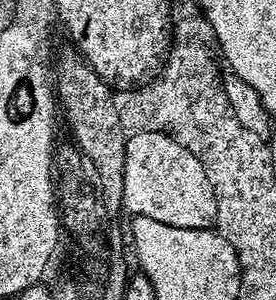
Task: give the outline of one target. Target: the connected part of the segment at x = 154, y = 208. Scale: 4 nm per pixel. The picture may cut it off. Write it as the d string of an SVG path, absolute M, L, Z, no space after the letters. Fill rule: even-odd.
M140 134L125 141L122 159L123 209L132 216L150 216L174 228L209 229L216 220L214 189L201 173L193 152L156 134Z

